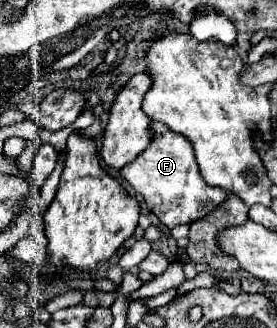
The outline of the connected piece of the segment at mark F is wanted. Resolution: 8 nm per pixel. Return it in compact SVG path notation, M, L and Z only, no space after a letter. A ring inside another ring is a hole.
M155 121L151 129L153 129L153 139L149 147L143 153L139 153L135 161L125 165L125 169L121 169L121 177L137 193L143 195L151 213L155 213L167 229L173 229L183 223L191 225L193 221L201 219L205 213L221 205L227 197L227 191L205 183L201 169L195 161L195 149L187 137L177 135L167 125Z

